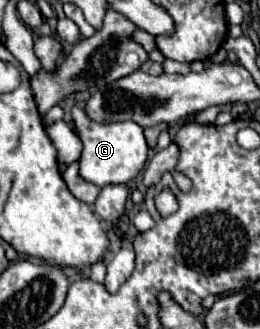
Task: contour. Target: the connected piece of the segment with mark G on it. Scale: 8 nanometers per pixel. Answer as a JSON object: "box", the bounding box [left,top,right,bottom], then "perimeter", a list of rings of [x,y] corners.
{"box":[72,108,149,188],"perimeter":[[[72,108],[72,118],[75,130],[83,142],[83,152],[79,158],[79,176],[97,188],[109,184],[127,184],[133,180],[147,162],[149,146],[143,136],[143,128],[131,120],[127,122],[113,122],[113,124],[99,124],[85,116],[81,108]]]}

